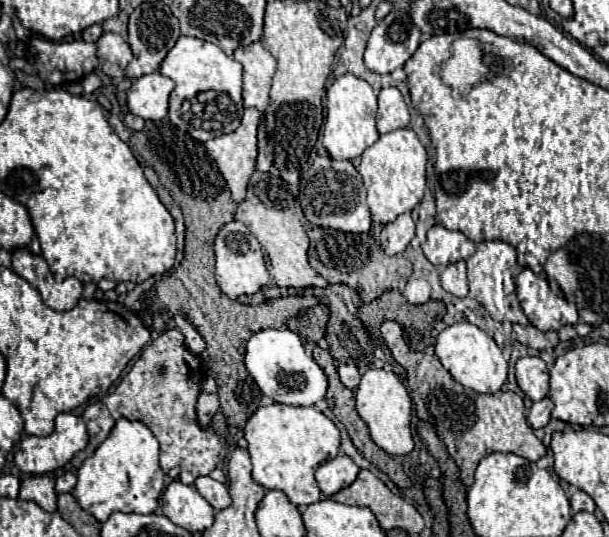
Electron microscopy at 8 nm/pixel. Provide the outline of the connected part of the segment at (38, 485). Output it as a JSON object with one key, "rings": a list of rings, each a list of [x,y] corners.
{"rings":[[[33,475],[21,481],[19,499],[35,501],[45,511],[57,509],[57,493],[55,493],[55,479],[49,475]]]}

